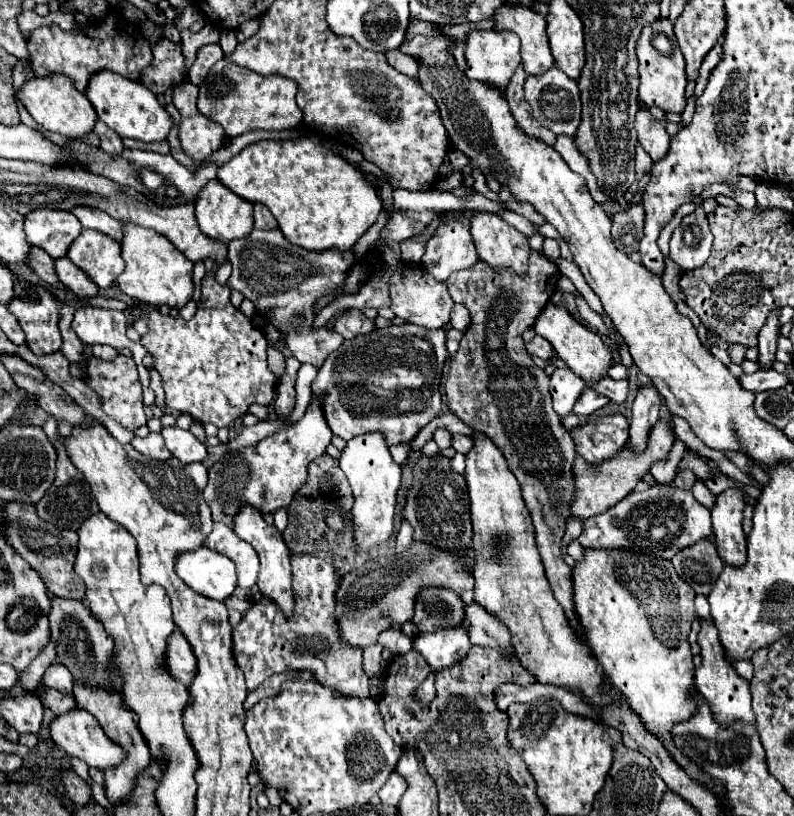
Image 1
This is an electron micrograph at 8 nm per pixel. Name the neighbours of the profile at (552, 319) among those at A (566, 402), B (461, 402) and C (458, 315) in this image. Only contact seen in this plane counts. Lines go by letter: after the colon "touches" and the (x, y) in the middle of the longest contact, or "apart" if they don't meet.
A: touches (578, 375)
B: touches (539, 313)
C: apart

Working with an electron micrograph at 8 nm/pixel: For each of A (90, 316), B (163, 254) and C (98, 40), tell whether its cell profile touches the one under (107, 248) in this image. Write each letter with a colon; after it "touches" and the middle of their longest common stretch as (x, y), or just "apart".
A: apart
B: touches (123, 260)
C: apart

